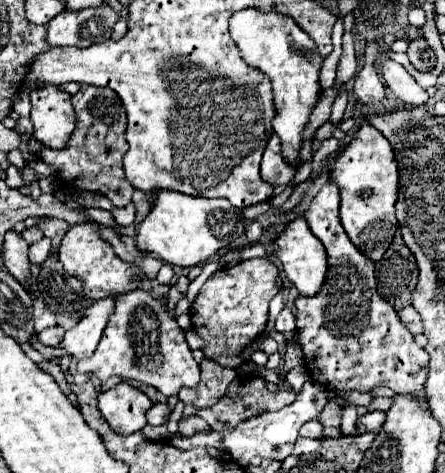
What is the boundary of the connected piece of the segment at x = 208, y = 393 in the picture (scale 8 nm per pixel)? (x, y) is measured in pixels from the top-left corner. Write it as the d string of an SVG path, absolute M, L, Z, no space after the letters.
M204 358L200 362L200 382L194 388L182 388L178 398L184 404L194 404L198 408L208 408L224 396L228 384L238 376L234 368L222 368L216 360Z

